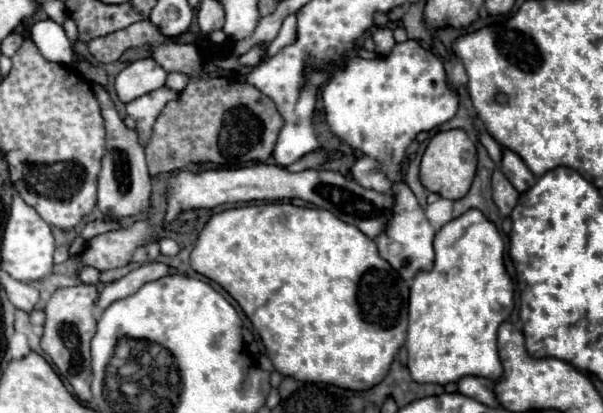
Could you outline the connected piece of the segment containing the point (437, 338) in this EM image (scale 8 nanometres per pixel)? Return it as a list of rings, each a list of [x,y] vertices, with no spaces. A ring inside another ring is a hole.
[[[467,210],[447,222],[435,236],[435,266],[431,272],[419,272],[413,278],[409,296],[409,328],[405,348],[409,352],[409,372],[419,384],[449,384],[465,376],[483,376],[493,382],[501,378],[501,360],[497,354],[497,330],[513,310],[513,282],[503,262],[505,244],[495,228],[479,210]]]

